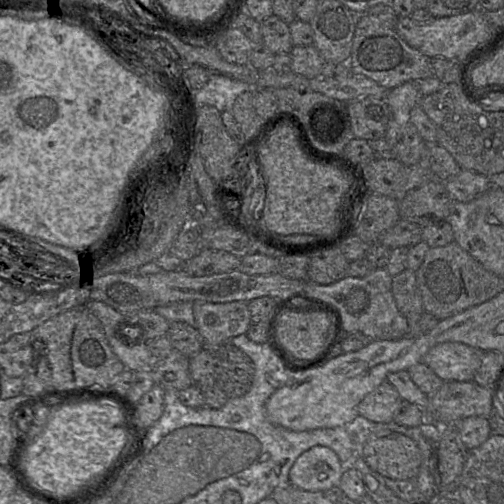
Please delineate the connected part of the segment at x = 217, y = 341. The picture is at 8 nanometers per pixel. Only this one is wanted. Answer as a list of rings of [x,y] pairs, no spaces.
[[[232,301],[193,303],[195,328],[202,340],[203,348],[213,351],[235,336],[246,334],[251,325],[250,311],[246,302]]]

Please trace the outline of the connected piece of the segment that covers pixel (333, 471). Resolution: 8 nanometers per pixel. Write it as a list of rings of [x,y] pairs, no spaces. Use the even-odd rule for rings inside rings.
[[[314,446],[303,452],[289,471],[289,484],[309,492],[338,486],[343,475],[341,461],[334,451]]]

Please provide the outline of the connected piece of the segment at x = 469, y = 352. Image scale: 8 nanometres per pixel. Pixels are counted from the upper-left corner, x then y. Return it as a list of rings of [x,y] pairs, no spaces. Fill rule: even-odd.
[[[444,342],[431,348],[423,358],[443,382],[469,382],[481,366],[484,352],[459,342]]]

